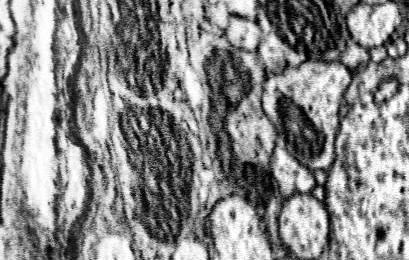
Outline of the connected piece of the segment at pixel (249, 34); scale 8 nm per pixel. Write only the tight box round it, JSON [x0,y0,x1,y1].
[226,16,260,52]

